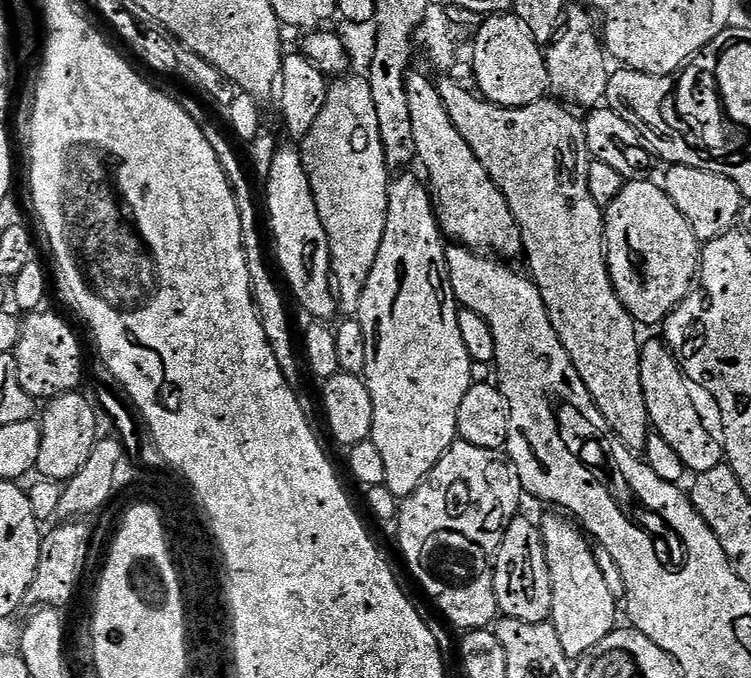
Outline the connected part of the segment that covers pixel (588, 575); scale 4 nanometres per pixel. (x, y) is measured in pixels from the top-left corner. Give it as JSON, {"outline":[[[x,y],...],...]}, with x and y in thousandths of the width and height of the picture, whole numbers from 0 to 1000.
{"outline":[[[730,761],[722,771],[724,816],[730,823],[738,870],[732,919],[743,929],[752,965],[758,971],[778,971],[822,925],[820,879],[783,804],[784,792],[760,765],[746,761]]]}

